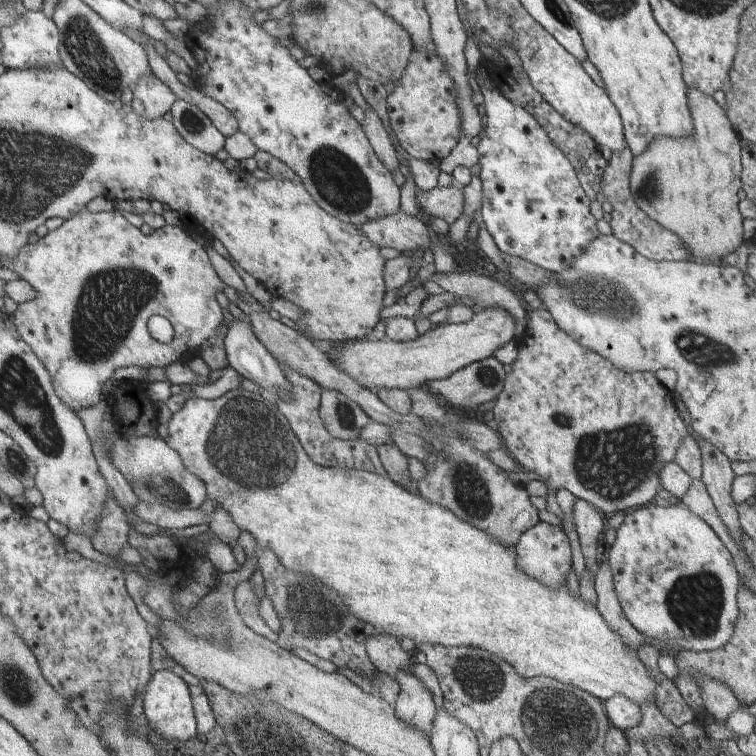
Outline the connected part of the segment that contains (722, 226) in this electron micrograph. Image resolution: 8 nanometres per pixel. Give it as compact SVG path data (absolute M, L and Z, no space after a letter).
M688 89L688 108L694 120L694 134L684 138L658 136L637 157L634 157L630 190L640 210L666 230L674 232L688 248L692 262L697 265L723 266L722 258L736 252L744 243L743 216L739 210L742 162L741 145L737 131L728 119L726 111L714 97L700 90Z

